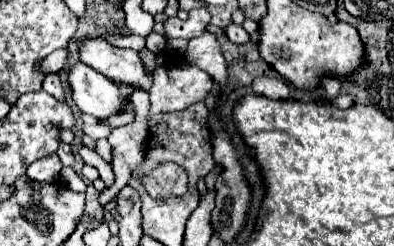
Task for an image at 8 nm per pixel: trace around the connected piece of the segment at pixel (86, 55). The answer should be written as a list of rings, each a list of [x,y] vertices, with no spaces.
[[[103,36],[83,38],[79,46],[79,60],[107,78],[131,84],[133,88],[151,88],[153,78],[145,72],[139,54],[135,50],[115,48]]]

